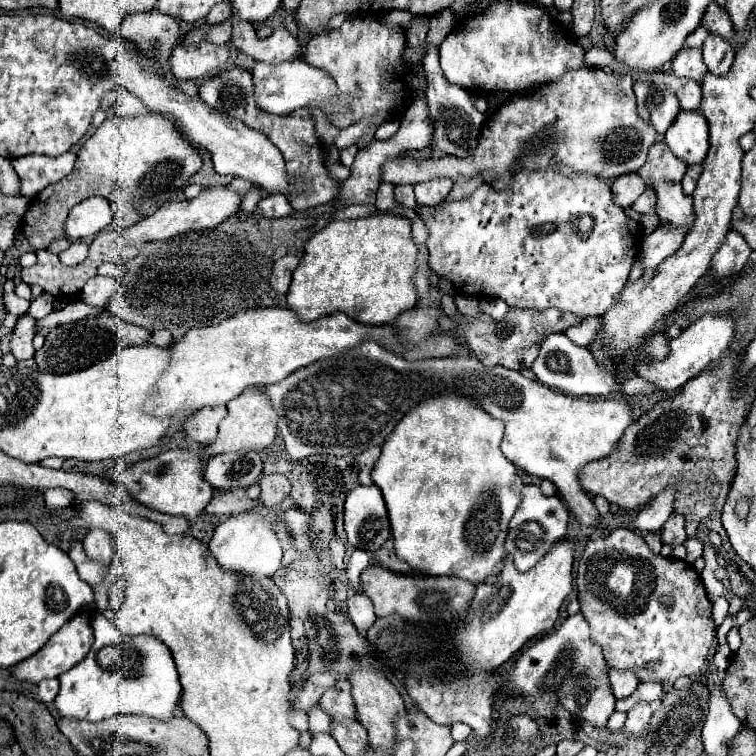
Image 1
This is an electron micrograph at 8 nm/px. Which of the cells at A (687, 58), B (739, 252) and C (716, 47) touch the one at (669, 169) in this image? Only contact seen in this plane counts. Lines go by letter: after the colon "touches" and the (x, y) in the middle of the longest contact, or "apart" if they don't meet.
A: apart
B: apart
C: apart

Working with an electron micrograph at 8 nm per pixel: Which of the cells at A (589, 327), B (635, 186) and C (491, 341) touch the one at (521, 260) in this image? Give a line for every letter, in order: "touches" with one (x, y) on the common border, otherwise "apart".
A: touches (593, 316)
B: touches (613, 200)
C: touches (558, 309)

